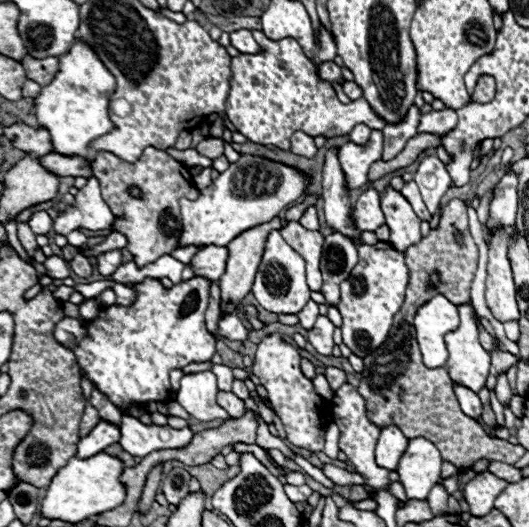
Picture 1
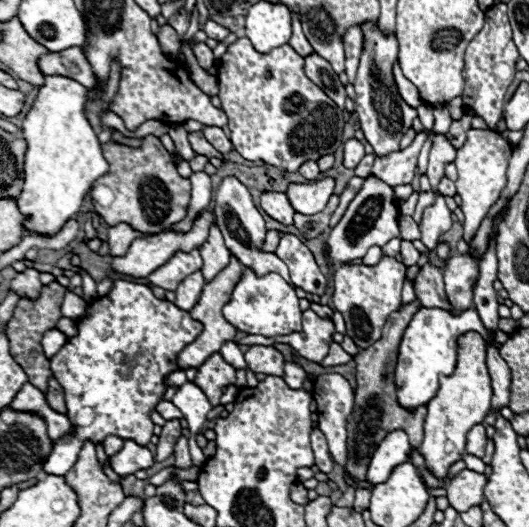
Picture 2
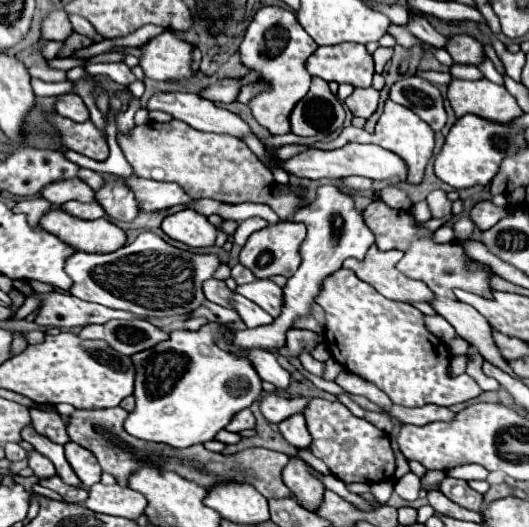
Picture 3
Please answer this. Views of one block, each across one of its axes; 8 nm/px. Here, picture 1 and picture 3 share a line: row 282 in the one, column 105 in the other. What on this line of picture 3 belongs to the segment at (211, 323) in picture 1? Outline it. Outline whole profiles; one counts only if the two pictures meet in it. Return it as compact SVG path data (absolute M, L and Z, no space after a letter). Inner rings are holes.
M68 202L62 206L66 212L70 212L72 216L84 218L84 220L96 220L96 218L106 218L106 212L100 204L88 204L88 202Z

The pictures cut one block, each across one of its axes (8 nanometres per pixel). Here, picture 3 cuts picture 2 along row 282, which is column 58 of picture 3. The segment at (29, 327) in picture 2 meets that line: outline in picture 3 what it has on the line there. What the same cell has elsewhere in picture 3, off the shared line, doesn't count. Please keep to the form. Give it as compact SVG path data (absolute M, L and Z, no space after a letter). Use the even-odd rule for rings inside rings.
M72 32L72 34L68 36L68 40L64 42L62 50L58 52L58 58L70 58L72 54L76 54L76 52L82 50L82 48L88 48L90 44L94 44L92 38L82 36L82 34L78 34L78 32Z

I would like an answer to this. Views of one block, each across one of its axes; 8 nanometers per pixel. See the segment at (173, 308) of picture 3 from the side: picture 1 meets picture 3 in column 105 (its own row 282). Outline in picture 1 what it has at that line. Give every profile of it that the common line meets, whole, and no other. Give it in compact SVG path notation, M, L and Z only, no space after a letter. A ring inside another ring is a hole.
M272 230L264 244L262 262L258 266L252 294L258 300L258 304L270 312L276 314L294 314L304 308L304 304L310 300L310 288L306 284L306 270L304 270L304 258L284 242L280 236L280 230Z

